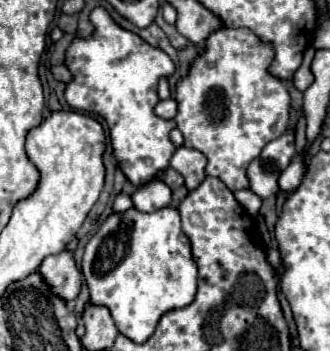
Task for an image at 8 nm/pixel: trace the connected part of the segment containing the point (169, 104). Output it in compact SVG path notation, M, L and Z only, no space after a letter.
M174 99L160 101L160 103L156 105L156 115L162 117L162 119L174 119L174 117L176 117L176 101L174 101Z

